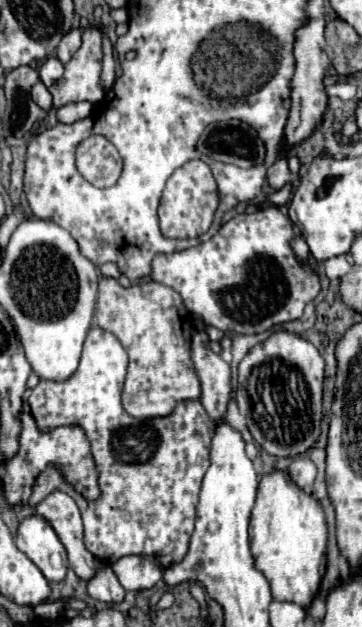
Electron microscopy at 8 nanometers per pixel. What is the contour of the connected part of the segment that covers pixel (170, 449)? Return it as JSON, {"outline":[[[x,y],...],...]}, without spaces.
{"outline":[[[94,326],[88,332],[88,338],[84,342],[84,352],[76,374],[66,382],[44,380],[44,382],[38,382],[36,388],[32,388],[28,402],[32,406],[32,416],[42,432],[48,432],[58,426],[70,426],[70,424],[78,424],[80,428],[84,428],[90,442],[92,458],[98,468],[98,484],[102,494],[96,502],[86,500],[64,480],[60,468],[56,468],[54,464],[48,464],[48,468],[44,468],[36,478],[28,504],[34,508],[50,492],[62,490],[76,500],[84,520],[84,544],[88,552],[92,552],[98,560],[102,560],[104,564],[114,564],[122,556],[136,554],[136,556],[158,558],[158,564],[162,568],[168,568],[170,564],[180,562],[188,552],[190,536],[194,532],[198,492],[200,492],[202,476],[210,464],[208,452],[210,452],[210,438],[212,438],[212,422],[208,420],[208,414],[204,412],[204,406],[200,404],[200,400],[180,402],[168,416],[148,418],[148,420],[132,418],[122,408],[122,402],[120,402],[126,368],[128,368],[128,354],[118,342],[118,338]]]}

